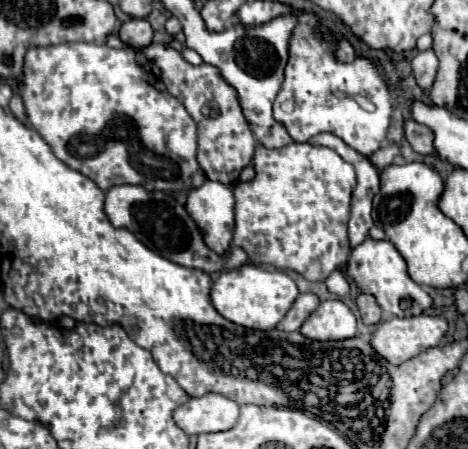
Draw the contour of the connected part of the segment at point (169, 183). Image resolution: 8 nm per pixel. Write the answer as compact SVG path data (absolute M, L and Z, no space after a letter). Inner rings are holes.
M72 42L72 44L56 44L48 48L30 48L24 64L24 80L18 86L20 96L24 98L26 104L26 114L28 114L28 124L48 142L52 152L56 154L58 160L62 160L68 168L88 176L100 190L108 190L116 184L138 184L152 190L164 190L164 192L188 192L192 188L198 188L206 178L204 172L200 172L200 166L196 162L196 122L192 116L186 112L184 104L174 98L162 84L160 78L154 74L148 74L138 62L136 62L136 52L124 52L110 48L110 46L98 46L98 44L84 44L84 42Z

